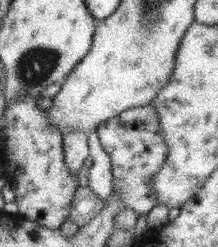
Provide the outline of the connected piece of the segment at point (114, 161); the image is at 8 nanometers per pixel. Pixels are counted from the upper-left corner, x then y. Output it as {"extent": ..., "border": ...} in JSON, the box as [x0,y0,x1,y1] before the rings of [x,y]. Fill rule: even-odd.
{"extent":[96,105,168,216],"border":[[[151,105],[126,109],[99,124],[96,130],[102,148],[111,160],[114,193],[120,197],[125,208],[132,209],[139,216],[148,215],[157,205],[152,177],[165,163],[168,150],[156,109]]]}

